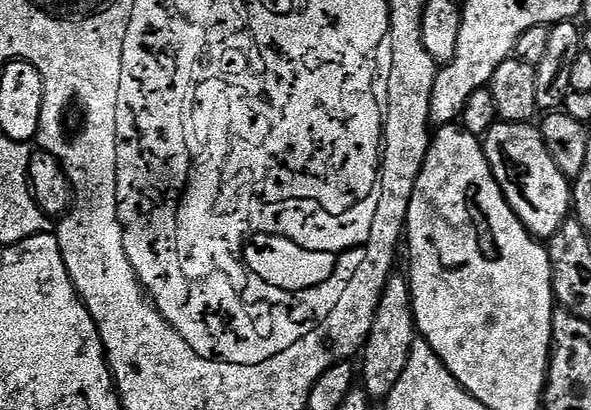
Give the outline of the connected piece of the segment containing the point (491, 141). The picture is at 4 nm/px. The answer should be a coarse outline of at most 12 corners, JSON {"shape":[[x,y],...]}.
{"shape":[[497,121],[484,152],[537,240],[569,218],[570,180],[539,126]]}

